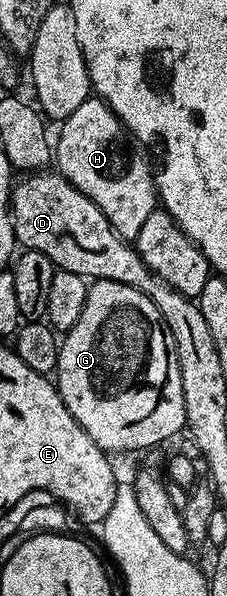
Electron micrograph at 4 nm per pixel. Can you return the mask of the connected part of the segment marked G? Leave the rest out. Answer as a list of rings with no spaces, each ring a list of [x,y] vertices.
[[[101,279],[88,284],[85,307],[81,307],[77,323],[62,334],[53,381],[69,415],[73,415],[89,439],[108,454],[151,449],[169,440],[174,433],[184,432],[187,416],[175,341],[155,304],[125,283]]]

